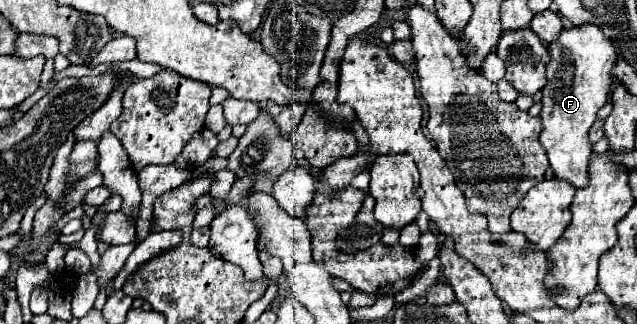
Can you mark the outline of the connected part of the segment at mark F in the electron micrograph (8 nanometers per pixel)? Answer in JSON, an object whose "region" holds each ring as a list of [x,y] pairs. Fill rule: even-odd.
{"region":[[[584,23],[584,25],[574,25],[574,27],[564,27],[558,35],[556,41],[548,43],[548,57],[550,61],[546,63],[546,85],[542,89],[542,133],[540,133],[540,143],[548,153],[550,167],[558,179],[570,181],[574,187],[584,187],[588,183],[588,161],[592,153],[592,145],[588,141],[588,129],[596,121],[598,109],[606,103],[608,93],[612,89],[612,69],[616,65],[616,47],[614,41],[604,37],[602,27]]]}

